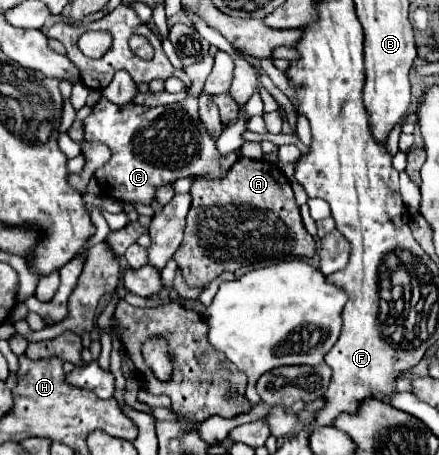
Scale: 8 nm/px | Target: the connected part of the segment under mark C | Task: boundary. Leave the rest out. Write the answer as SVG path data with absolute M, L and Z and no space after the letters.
M101 98L83 124L87 142L101 142L111 150L109 162L95 172L101 190L123 202L149 204L161 186L179 178L225 176L229 166L241 156L241 148L229 154L219 154L217 138L209 134L201 120L193 120L187 114L177 114L167 106L151 108L133 102L119 106L107 98Z

